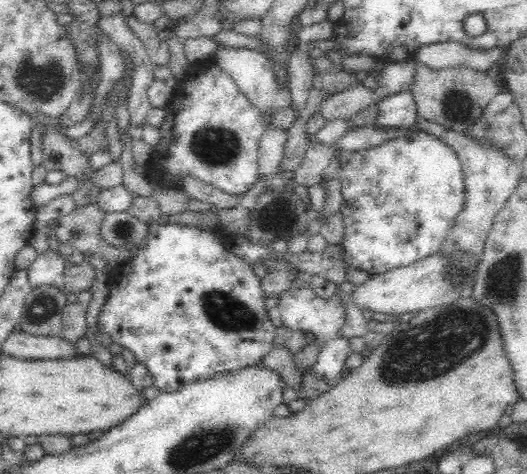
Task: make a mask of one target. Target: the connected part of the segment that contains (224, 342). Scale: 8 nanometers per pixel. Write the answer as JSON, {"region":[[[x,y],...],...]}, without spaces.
{"region":[[[158,224],[149,226],[148,236],[142,240],[142,244],[138,247],[138,254],[126,261],[126,264],[118,270],[114,270],[112,278],[107,280],[107,288],[109,294],[105,304],[98,316],[97,333],[110,336],[113,342],[120,344],[123,348],[128,348],[135,356],[135,360],[143,364],[153,378],[153,385],[164,390],[178,390],[181,386],[188,383],[198,382],[204,378],[210,378],[214,374],[226,374],[232,370],[240,370],[248,366],[256,365],[258,362],[272,350],[273,338],[277,329],[273,324],[275,313],[268,312],[265,309],[265,300],[267,296],[261,287],[261,279],[255,275],[250,263],[244,259],[237,257],[232,253],[233,237],[216,233],[215,230],[202,230],[194,226],[186,226],[180,224]]]}

